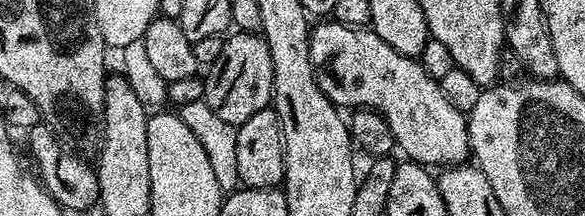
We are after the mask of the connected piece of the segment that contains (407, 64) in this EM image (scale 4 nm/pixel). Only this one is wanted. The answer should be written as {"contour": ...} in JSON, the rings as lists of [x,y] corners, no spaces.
{"contour":[[[318,21],[313,24],[310,33],[310,56],[312,57],[312,65],[314,66],[314,75],[318,78],[320,89],[330,98],[335,107],[339,109],[369,109],[371,111],[381,111],[382,116],[388,121],[388,129],[392,129],[392,137],[394,138],[397,150],[403,151],[407,160],[423,165],[431,165],[430,163],[442,163],[441,165],[458,165],[463,162],[462,159],[471,154],[470,150],[470,134],[468,133],[468,125],[466,124],[467,116],[460,109],[456,109],[456,105],[452,105],[452,101],[448,101],[448,97],[444,97],[439,80],[433,79],[428,72],[422,68],[421,62],[417,58],[409,55],[401,55],[396,53],[396,49],[392,49],[392,45],[388,45],[388,41],[384,41],[374,32],[373,29],[363,29],[361,27],[346,27],[337,21]]]}

